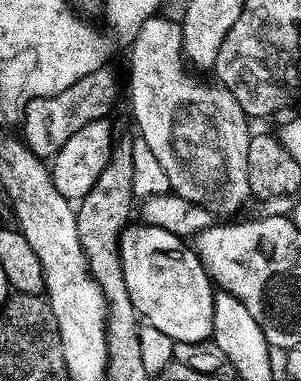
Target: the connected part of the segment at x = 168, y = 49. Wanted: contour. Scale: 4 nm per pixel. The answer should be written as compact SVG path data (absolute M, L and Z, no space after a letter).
M154 16L142 24L132 35L133 47L129 50L129 102L133 105L133 118L142 139L148 140L151 148L167 172L167 180L172 193L188 202L206 206L214 215L233 214L245 201L250 201L247 180L247 148L251 129L245 121L245 109L237 103L235 96L220 84L208 86L197 78L185 74L177 63L182 57L181 23L169 18Z

